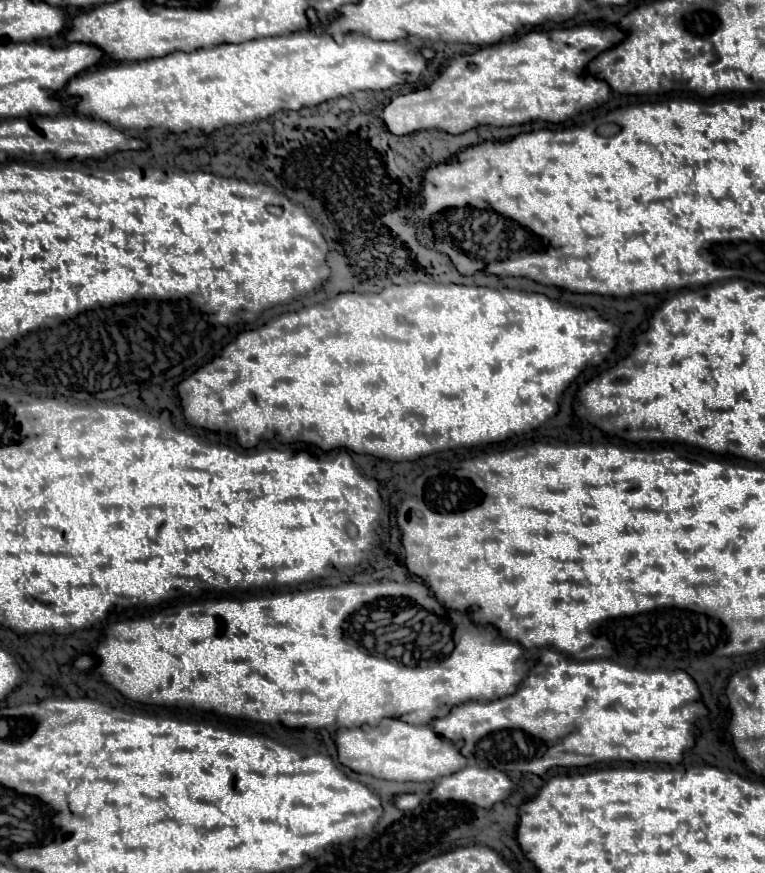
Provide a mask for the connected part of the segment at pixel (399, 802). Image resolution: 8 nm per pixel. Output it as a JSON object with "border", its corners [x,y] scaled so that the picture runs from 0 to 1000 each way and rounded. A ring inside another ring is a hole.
{"border":[[[525,910],[525,912],[518,912],[515,921],[525,928],[541,928],[549,921],[549,914],[544,910]]]}

